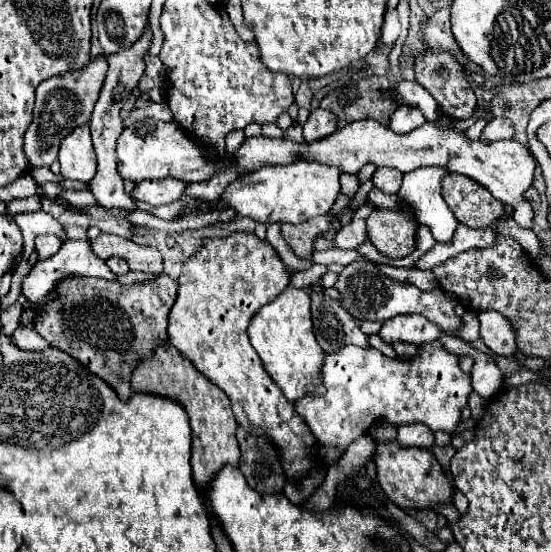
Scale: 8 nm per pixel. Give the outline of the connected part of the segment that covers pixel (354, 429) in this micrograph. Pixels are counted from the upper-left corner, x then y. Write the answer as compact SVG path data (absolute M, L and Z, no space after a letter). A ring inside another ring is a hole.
M440 340L424 342L418 358L390 360L376 348L346 346L334 356L326 354L322 380L326 396L302 398L294 404L322 446L346 450L352 440L366 434L374 420L390 420L396 426L422 422L430 430L452 434L460 422L460 410L472 392L470 374L460 370L460 358L448 352Z

